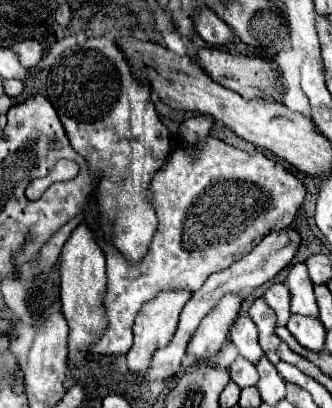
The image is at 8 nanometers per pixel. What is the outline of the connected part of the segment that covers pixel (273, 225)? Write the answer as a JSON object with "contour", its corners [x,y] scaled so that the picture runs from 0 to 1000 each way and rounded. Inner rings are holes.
{"contour":[[[627,336],[614,350],[614,365],[596,375],[590,390],[578,390],[548,360],[530,360],[512,370],[500,404],[464,429],[458,439],[458,502],[476,527],[476,566],[458,586],[458,600],[440,620],[440,630],[404,654],[355,630],[355,615],[337,600],[319,600],[319,669],[325,669],[325,713],[313,723],[319,743],[319,777],[331,787],[325,811],[307,821],[307,831],[283,846],[277,865],[289,870],[361,870],[380,865],[398,846],[398,797],[410,772],[422,767],[428,748],[458,738],[488,713],[572,713],[584,718],[602,708],[602,699],[651,664],[681,659],[693,640],[711,640],[753,620],[795,581],[801,571],[861,561],[898,512],[910,507],[922,463],[898,434],[867,424],[843,400],[795,385],[789,375],[747,380],[729,365],[711,365],[651,336]],[[711,444],[735,444],[753,453],[771,453],[777,463],[711,463]]]}

